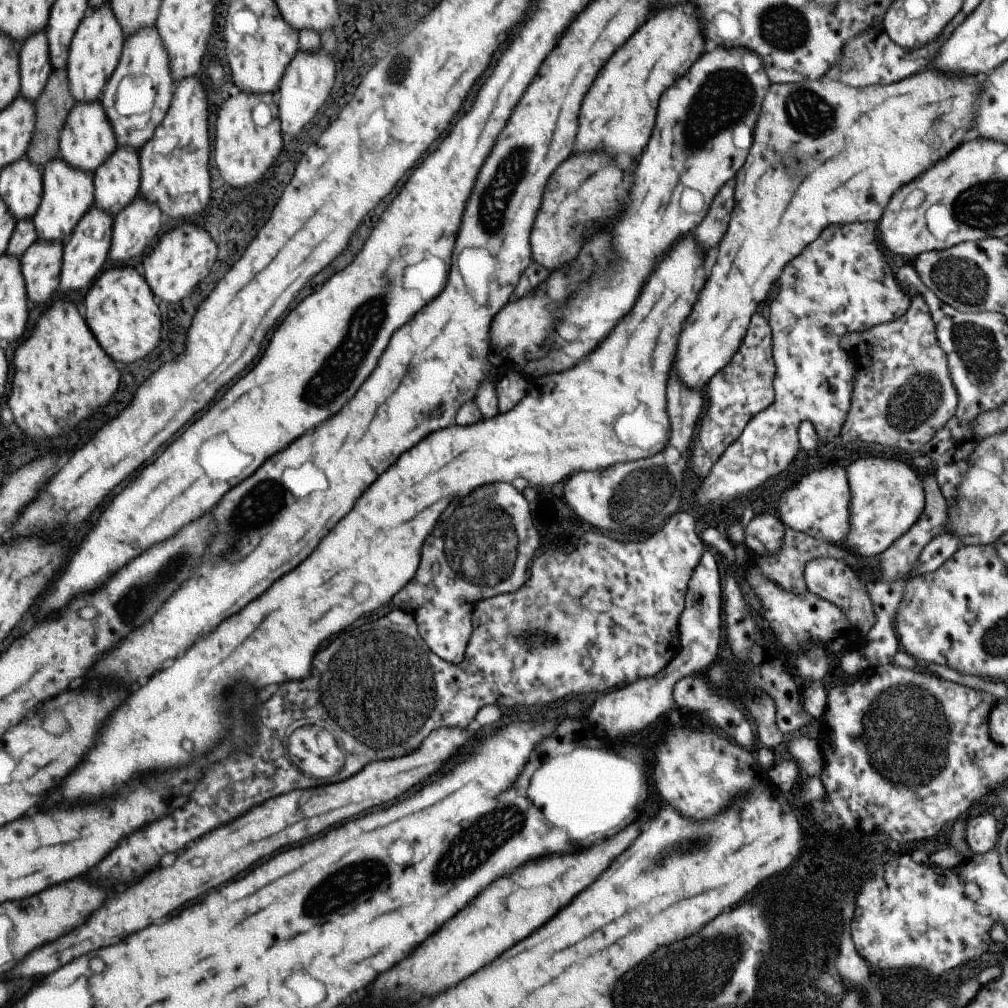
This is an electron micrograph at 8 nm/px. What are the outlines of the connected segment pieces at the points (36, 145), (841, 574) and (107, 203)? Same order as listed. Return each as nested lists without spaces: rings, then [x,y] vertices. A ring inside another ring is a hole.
[[[52,68],[47,82],[41,91],[41,94],[33,102],[35,110],[35,126],[24,156],[35,166],[39,166],[39,172],[42,172],[43,166],[57,157],[59,146],[59,133],[64,125],[66,116],[74,105],[73,96],[69,92],[69,82],[67,82],[67,72],[64,68]]]
[[[815,558],[815,560],[807,562],[805,570],[803,570],[803,582],[805,582],[807,591],[837,606],[845,614],[849,628],[861,633],[863,637],[869,632],[875,622],[875,616],[871,610],[869,594],[866,592],[867,584],[861,580],[861,577],[858,578],[856,571],[843,560],[835,559],[828,563],[827,559]]]
[[[127,146],[115,148],[111,156],[93,171],[93,203],[103,212],[114,216],[138,194],[139,179],[138,151],[127,148]]]

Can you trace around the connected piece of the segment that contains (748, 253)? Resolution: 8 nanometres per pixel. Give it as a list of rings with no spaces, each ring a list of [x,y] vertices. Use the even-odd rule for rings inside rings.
[[[927,67],[921,70],[921,74],[913,74],[901,82],[867,88],[822,79],[770,83],[756,118],[745,162],[735,174],[735,206],[727,232],[719,242],[721,246],[715,266],[677,338],[673,368],[685,388],[703,390],[707,381],[729,362],[745,334],[751,314],[767,296],[785,262],[813,242],[819,230],[831,224],[878,222],[891,194],[919,176],[919,172],[943,160],[963,142],[963,134],[973,131],[983,76],[947,76],[935,72],[937,70]],[[933,126],[937,126],[939,132],[933,146],[929,146],[923,138]],[[799,160],[805,160],[803,168],[797,168]]]

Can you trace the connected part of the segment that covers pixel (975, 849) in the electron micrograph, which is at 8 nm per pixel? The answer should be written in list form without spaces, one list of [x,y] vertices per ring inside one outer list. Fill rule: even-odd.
[[[984,812],[967,820],[963,836],[965,836],[965,844],[971,853],[983,854],[983,852],[995,848],[999,840],[999,833],[995,818],[989,812]]]

